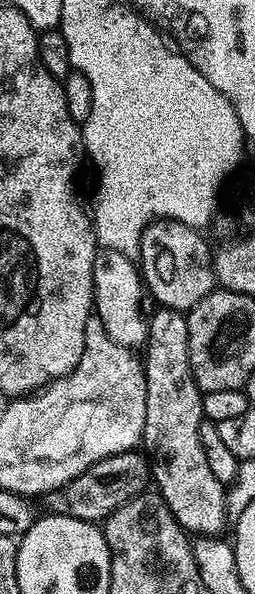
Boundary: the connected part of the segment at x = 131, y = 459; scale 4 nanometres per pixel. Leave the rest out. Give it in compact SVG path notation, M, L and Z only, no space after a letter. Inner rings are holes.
M129 451L110 455L94 463L82 475L70 479L64 488L55 489L43 494L42 502L49 514L64 515L93 523L103 522L120 505L125 505L133 497L145 492L150 481L150 465L145 454L140 451Z

